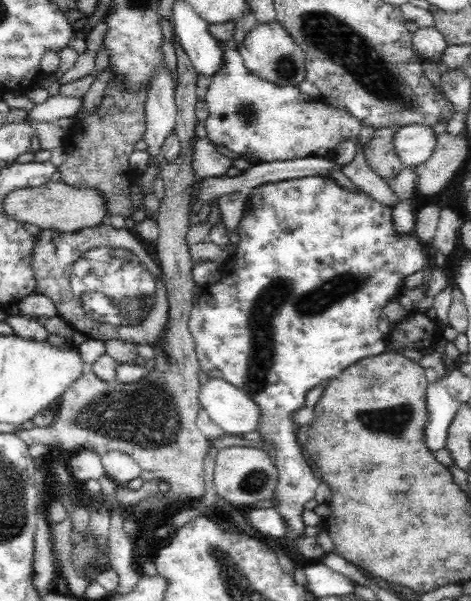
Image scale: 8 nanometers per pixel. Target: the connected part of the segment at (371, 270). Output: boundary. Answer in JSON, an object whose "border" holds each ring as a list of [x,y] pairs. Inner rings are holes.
{"border":[[[310,176],[298,179],[289,179],[289,181],[270,182],[266,185],[260,185],[249,192],[250,206],[246,207],[247,214],[240,220],[240,245],[237,246],[236,255],[232,259],[232,273],[230,267],[220,267],[221,277],[214,285],[204,287],[205,291],[198,297],[198,301],[192,308],[189,317],[189,331],[194,339],[194,349],[201,371],[206,373],[209,378],[222,378],[230,382],[234,387],[245,391],[255,404],[259,407],[260,433],[266,437],[266,447],[272,460],[275,460],[276,467],[279,471],[279,480],[273,493],[274,507],[278,510],[280,516],[286,523],[287,534],[284,535],[290,544],[297,540],[299,536],[305,536],[305,524],[302,522],[301,511],[304,505],[311,499],[314,499],[318,482],[312,474],[310,465],[300,453],[300,445],[296,441],[294,425],[288,415],[298,411],[305,405],[304,396],[320,381],[332,379],[342,373],[344,369],[356,363],[358,359],[378,355],[386,351],[385,335],[378,330],[378,317],[382,315],[382,307],[386,305],[387,300],[394,298],[394,293],[400,291],[403,287],[402,281],[423,270],[428,262],[425,246],[418,242],[414,234],[400,235],[396,232],[396,226],[393,225],[393,208],[384,206],[381,202],[373,201],[368,194],[363,192],[350,193],[344,187],[340,187],[334,178],[322,176]]]}

